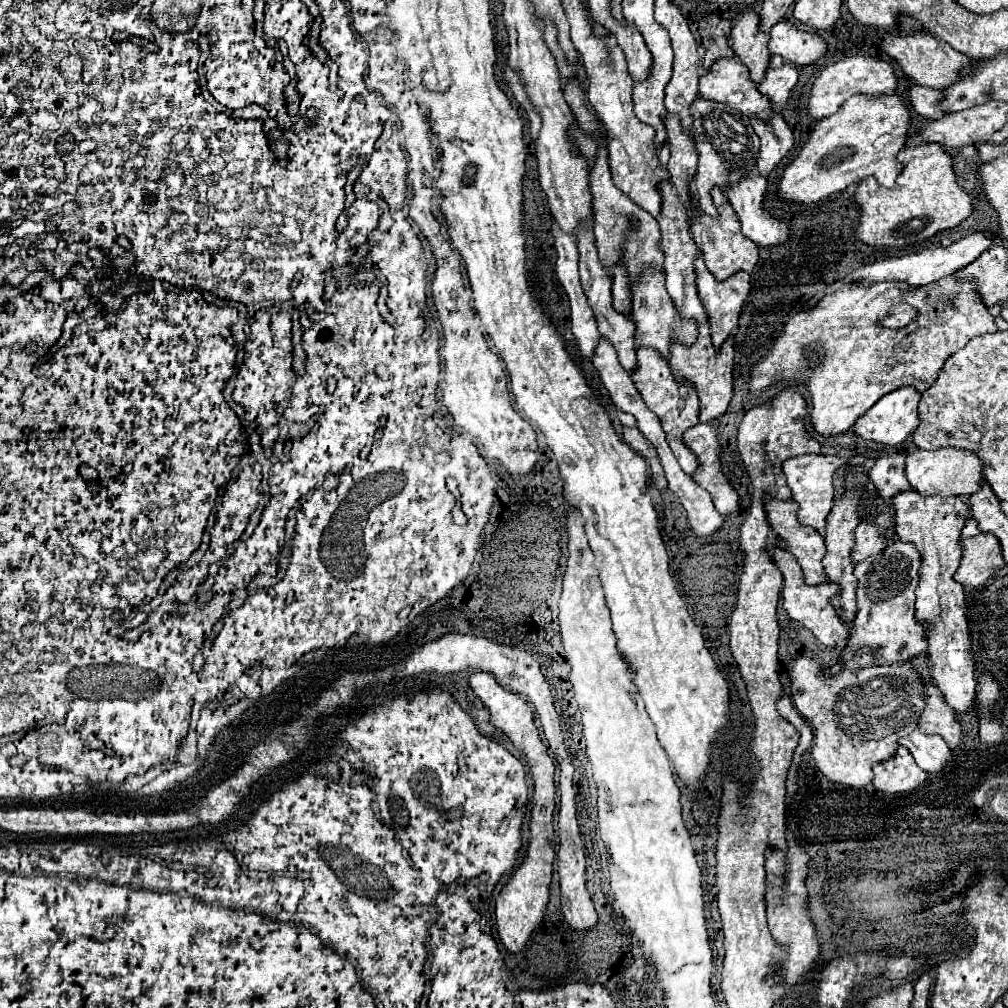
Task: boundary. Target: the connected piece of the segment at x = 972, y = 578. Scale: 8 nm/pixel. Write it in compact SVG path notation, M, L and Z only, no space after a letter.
M979 533L971 539L961 539L963 559L955 573L955 581L963 587L975 589L1003 571L1005 561L999 549L999 541L993 533Z

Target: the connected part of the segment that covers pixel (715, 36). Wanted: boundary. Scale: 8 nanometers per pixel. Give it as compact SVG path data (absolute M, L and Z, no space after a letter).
M707 15L699 21L699 35L701 35L701 43L705 47L705 57L703 57L703 67L711 69L711 65L721 59L733 57L731 45L727 43L727 33L729 33L729 21L715 17L715 15Z

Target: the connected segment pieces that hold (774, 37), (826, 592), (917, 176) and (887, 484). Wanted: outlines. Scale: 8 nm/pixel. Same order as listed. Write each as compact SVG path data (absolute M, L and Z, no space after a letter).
M779 21L773 25L769 35L769 51L773 55L781 55L793 65L811 65L827 51L827 43L817 33L803 31L789 21Z
M769 549L771 553L775 553L775 561L783 573L783 607L789 613L791 619L803 623L823 645L827 647L845 647L849 635L851 635L851 625L845 623L835 607L831 605L831 597L835 597L835 593L839 593L839 585L807 585L803 581L803 571L799 569L799 563L795 561L795 557L791 557L791 553L787 553L785 549Z
M907 145L897 157L903 163L903 173L897 177L897 189L885 189L875 181L875 177L867 177L853 195L861 207L861 221L857 227L857 237L861 241L871 247L903 247L929 239L941 229L957 227L971 215L971 197L959 187L953 159L941 145Z
M895 453L895 455L879 457L875 461L875 465L869 469L871 481L875 483L875 487L879 489L879 495L883 499L891 499L895 493L911 487L903 473L903 465L905 465L905 455Z

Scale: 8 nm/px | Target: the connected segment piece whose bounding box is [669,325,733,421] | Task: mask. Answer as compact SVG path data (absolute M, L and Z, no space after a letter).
M701 325L699 337L691 347L685 347L681 343L671 345L669 367L675 377L681 377L695 387L699 395L699 421L715 421L727 411L729 401L733 397L733 341L731 339L727 339L721 351L715 353L711 345L709 325Z

